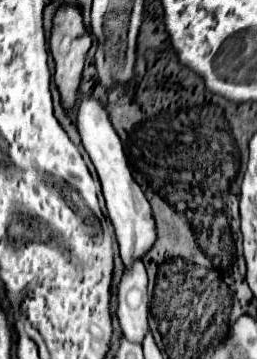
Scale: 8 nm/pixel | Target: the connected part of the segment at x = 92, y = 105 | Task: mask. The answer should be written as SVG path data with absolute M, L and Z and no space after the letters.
M87 97L79 103L77 127L81 133L83 145L91 157L97 173L99 173L99 181L103 185L103 195L105 195L105 203L107 203L107 211L109 211L109 219L111 219L115 233L117 233L121 259L123 259L125 267L131 267L137 259L143 259L149 253L149 249L153 247L153 243L157 241L151 205L131 175L123 145L121 145L111 121L109 121L107 111L103 109L103 105L95 97Z

